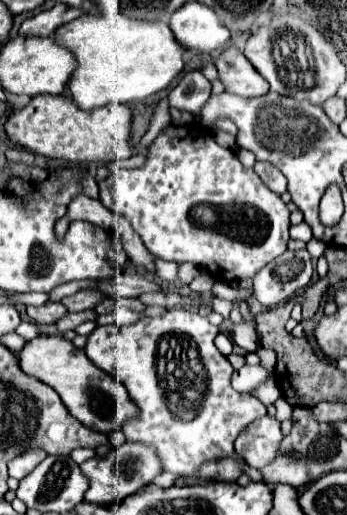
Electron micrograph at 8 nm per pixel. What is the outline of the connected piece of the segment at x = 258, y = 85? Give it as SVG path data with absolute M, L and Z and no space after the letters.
M226 47L216 59L218 79L224 83L228 93L240 97L260 97L268 93L268 81L248 63L238 47Z

